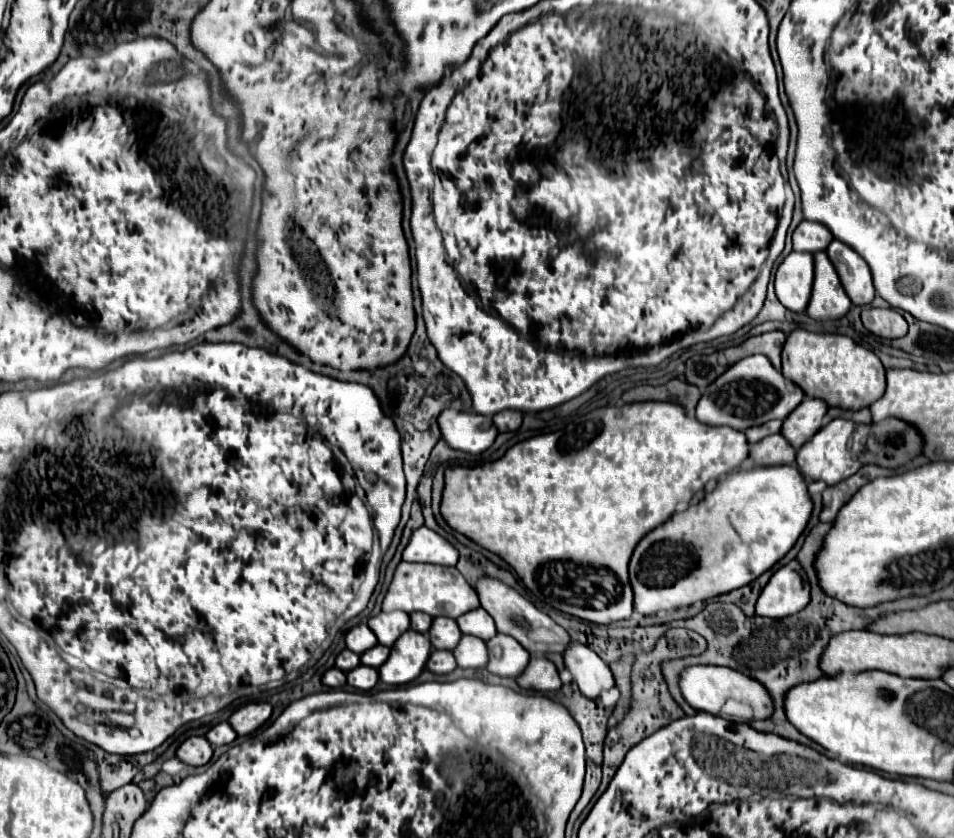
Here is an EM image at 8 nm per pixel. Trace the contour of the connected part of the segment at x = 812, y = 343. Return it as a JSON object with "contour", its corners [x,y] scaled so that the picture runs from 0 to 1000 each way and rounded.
{"contour":[[[842,391],[831,394],[825,401],[825,408],[821,413],[821,449],[827,451],[827,456],[831,453],[844,468],[844,473],[863,475],[863,480],[867,480],[867,484],[871,484],[871,487],[877,484],[884,489],[903,489],[905,484],[913,484],[928,468],[928,439],[913,418],[896,411],[888,401],[854,399],[854,396],[846,396]]]}

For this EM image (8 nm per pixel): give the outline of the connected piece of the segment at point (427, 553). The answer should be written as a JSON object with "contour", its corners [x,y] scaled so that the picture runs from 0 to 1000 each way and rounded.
{"contour":[[[441,628],[433,635],[425,659],[425,671],[450,671],[450,673],[462,673],[462,675],[477,675],[479,673],[479,656],[458,635],[450,632],[448,628]]]}

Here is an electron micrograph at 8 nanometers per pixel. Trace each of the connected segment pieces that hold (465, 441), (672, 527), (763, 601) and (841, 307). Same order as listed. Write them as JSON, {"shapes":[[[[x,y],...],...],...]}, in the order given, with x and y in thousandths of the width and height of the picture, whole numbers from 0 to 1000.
{"shapes":[[[[473,487],[462,492],[460,511],[473,535],[492,542],[504,542],[523,518],[513,496],[504,496],[500,492],[479,492]]],[[[800,556],[762,566],[733,601],[705,613],[695,628],[682,632],[668,649],[659,671],[666,728],[674,735],[684,735],[693,728],[724,723],[783,699],[831,654],[848,623],[850,609],[852,601],[846,589],[846,575],[833,556]]],[[[827,671],[817,678],[806,697],[800,702],[794,721],[791,735],[800,737],[823,737],[835,733],[848,718],[848,697],[842,690],[838,671]]],[[[854,301],[852,308],[854,308],[854,334],[850,358],[844,372],[852,382],[879,382],[890,372],[892,358],[888,356],[867,303]]]]}

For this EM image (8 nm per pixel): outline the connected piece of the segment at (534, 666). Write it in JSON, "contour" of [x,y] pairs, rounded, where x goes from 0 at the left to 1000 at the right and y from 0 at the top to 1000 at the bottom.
{"contour":[[[557,785],[552,797],[542,809],[542,816],[550,823],[575,826],[575,823],[586,823],[588,821],[588,809],[586,809],[584,797],[578,788]]]}

